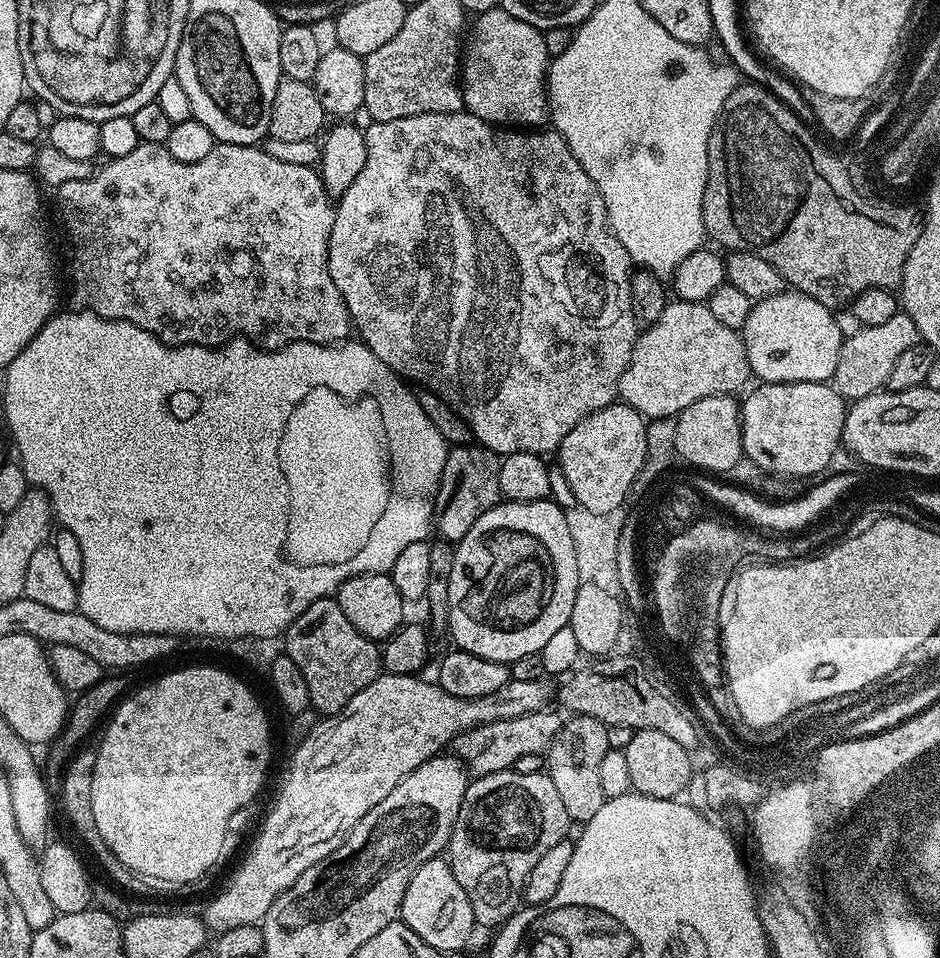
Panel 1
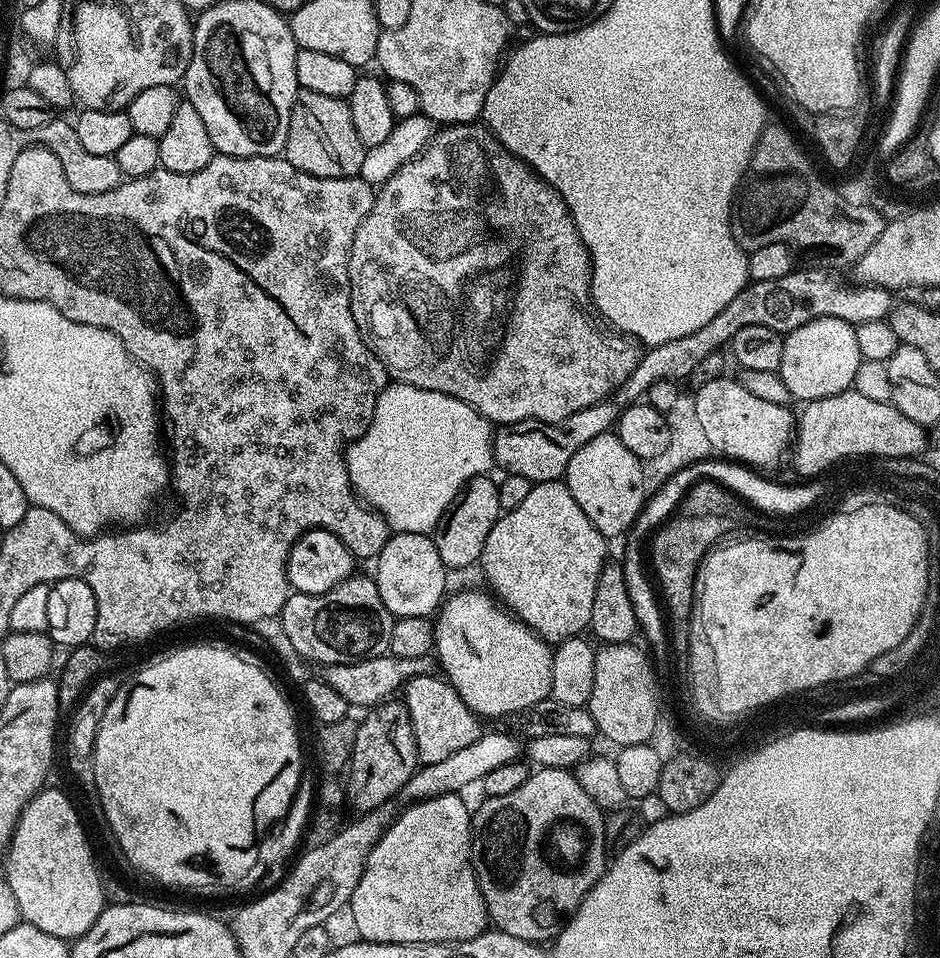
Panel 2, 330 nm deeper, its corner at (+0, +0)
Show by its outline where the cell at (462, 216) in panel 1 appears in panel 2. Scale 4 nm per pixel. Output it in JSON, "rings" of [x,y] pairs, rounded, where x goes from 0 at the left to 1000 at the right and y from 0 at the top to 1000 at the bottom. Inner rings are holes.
{"rings":[[[506,127],[501,129],[478,129],[469,133],[467,137],[461,141],[460,145],[452,150],[451,156],[448,157],[445,163],[439,167],[433,167],[410,192],[403,193],[402,199],[399,201],[396,210],[394,223],[389,223],[389,228],[383,233],[381,240],[377,244],[374,264],[370,267],[370,293],[374,300],[374,327],[377,328],[377,336],[381,340],[383,348],[387,350],[387,356],[391,358],[391,362],[395,363],[397,370],[402,373],[409,380],[410,385],[412,385],[424,400],[445,403],[449,407],[462,407],[463,409],[469,409],[476,413],[487,415],[491,420],[496,420],[496,424],[500,424],[509,433],[514,434],[516,438],[528,445],[534,443],[550,443],[556,438],[576,438],[582,443],[596,443],[602,436],[606,436],[606,432],[615,432],[615,428],[623,428],[636,420],[648,416],[652,410],[668,398],[670,390],[674,390],[674,386],[679,382],[683,371],[683,360],[681,356],[663,347],[656,347],[655,343],[638,329],[638,325],[634,323],[633,317],[631,317],[630,268],[626,266],[626,258],[619,253],[619,248],[613,239],[611,228],[606,223],[602,211],[596,205],[596,200],[589,198],[589,194],[582,192],[559,167],[552,167],[532,145],[524,142],[523,139],[519,137],[518,133],[512,132]]]}

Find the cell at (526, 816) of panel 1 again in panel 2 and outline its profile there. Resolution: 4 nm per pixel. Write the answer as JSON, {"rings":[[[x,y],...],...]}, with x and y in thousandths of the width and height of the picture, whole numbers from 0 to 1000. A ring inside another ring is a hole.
{"rings":[[[571,801],[560,812],[560,816],[555,816],[555,820],[551,820],[551,825],[533,831],[520,831],[512,834],[512,836],[511,844],[505,844],[502,848],[502,907],[506,910],[506,920],[511,926],[515,944],[519,948],[519,959],[531,972],[538,975],[547,975],[547,979],[555,979],[567,983],[580,983],[579,981],[583,980],[583,982],[586,982],[596,976],[596,970],[602,958],[613,951],[613,948],[617,945],[618,937],[634,924],[635,920],[638,919],[639,911],[644,908],[644,849],[638,840],[632,837],[632,833],[628,833],[628,829],[623,829],[623,825],[619,825],[619,820],[613,815],[612,809],[603,802]]]}

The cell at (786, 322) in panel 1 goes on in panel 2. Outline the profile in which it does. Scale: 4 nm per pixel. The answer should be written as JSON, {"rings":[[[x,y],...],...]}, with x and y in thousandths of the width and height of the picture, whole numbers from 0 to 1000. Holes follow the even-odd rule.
{"rings":[[[876,330],[837,348],[828,391],[836,399],[839,414],[859,420],[903,408],[917,375],[910,347],[910,341],[900,335]]]}

